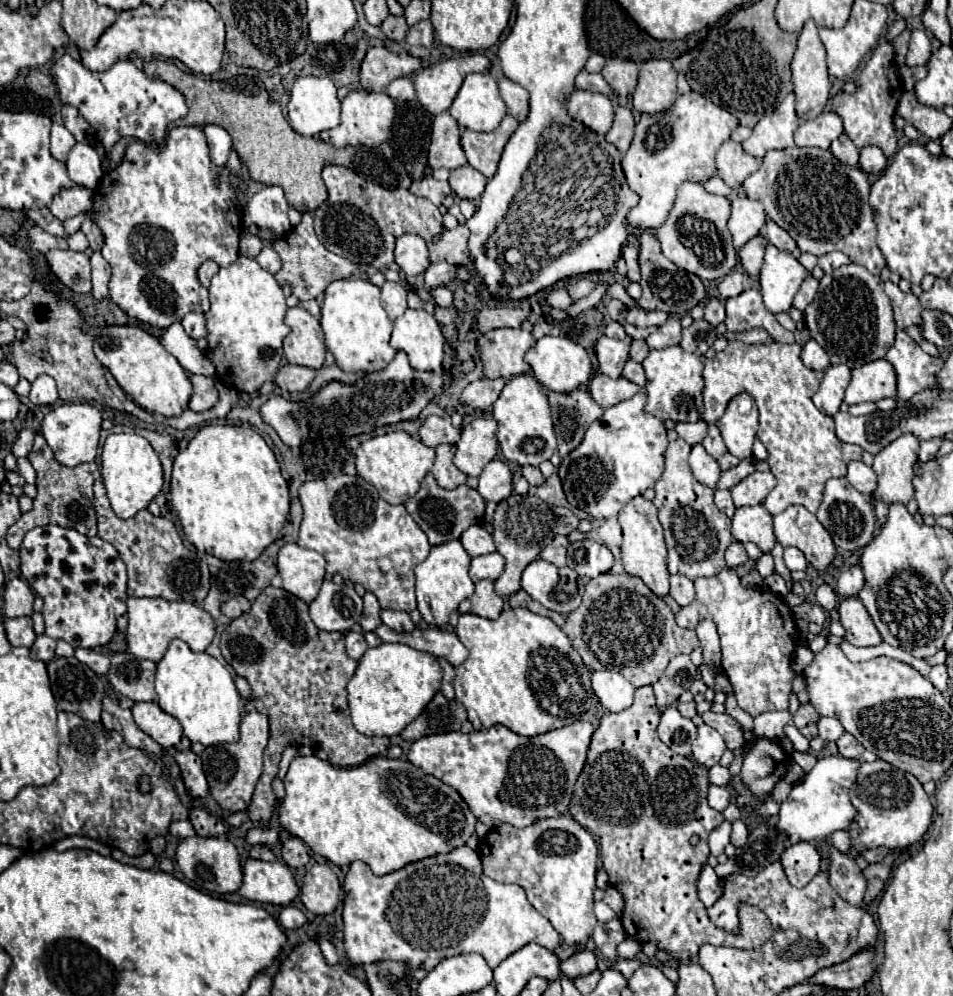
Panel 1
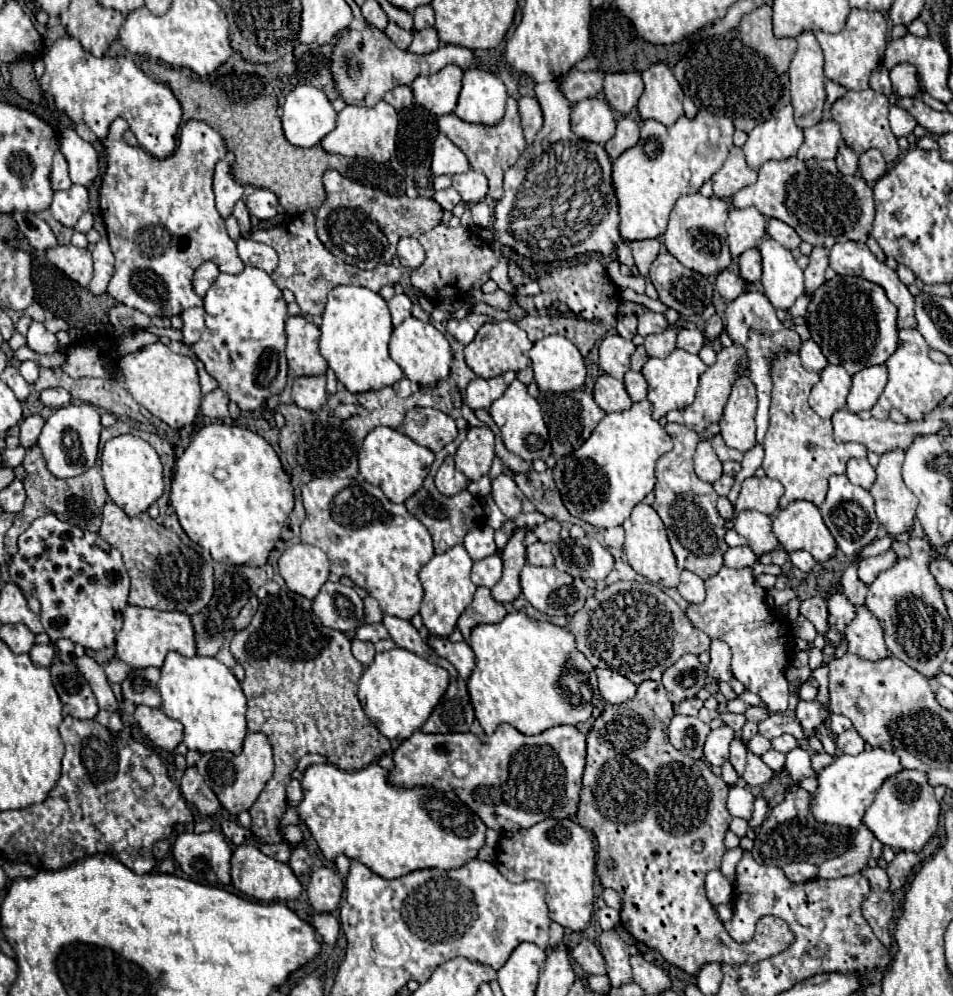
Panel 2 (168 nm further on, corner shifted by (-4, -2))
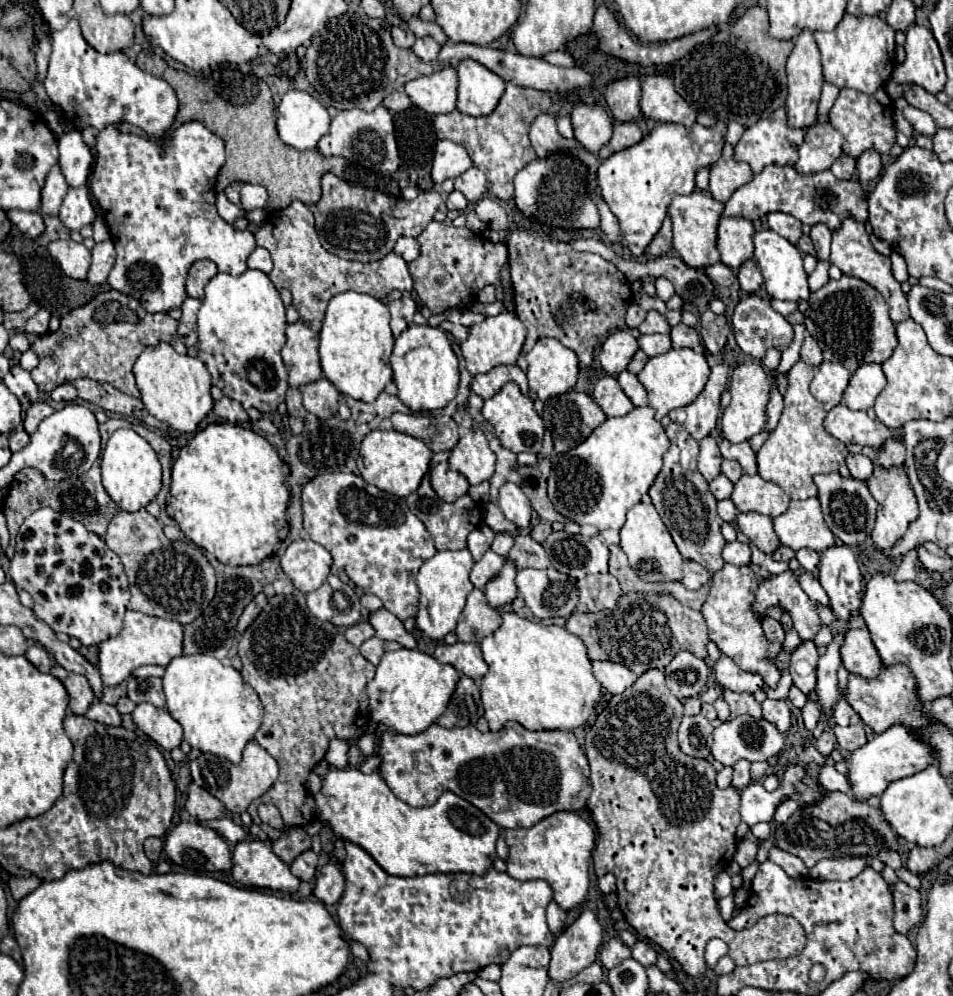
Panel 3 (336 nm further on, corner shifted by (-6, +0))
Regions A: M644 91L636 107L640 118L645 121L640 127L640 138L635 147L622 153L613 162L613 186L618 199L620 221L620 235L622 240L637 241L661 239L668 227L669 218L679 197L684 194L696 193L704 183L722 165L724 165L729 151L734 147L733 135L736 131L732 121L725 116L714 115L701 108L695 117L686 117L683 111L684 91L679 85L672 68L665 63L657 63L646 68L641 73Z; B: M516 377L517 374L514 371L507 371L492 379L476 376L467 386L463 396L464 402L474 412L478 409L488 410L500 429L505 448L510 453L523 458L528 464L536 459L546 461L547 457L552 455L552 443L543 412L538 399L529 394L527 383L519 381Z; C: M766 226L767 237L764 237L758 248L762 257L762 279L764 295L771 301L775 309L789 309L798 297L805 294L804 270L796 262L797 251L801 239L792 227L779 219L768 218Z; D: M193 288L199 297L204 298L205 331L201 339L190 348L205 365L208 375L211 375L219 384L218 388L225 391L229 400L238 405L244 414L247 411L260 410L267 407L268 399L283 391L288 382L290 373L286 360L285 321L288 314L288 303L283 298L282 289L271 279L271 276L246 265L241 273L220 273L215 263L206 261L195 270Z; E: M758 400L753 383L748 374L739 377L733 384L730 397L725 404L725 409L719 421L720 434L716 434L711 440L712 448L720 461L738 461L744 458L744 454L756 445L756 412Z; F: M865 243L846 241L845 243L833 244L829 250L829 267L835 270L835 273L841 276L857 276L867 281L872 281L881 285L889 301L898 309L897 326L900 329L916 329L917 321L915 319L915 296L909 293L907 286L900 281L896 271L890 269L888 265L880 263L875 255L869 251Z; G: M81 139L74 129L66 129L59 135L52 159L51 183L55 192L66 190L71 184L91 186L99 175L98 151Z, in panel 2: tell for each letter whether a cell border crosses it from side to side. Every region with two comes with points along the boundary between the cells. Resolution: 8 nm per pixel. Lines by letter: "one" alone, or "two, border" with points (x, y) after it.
A: two, border (682, 114), (669, 125), (651, 118), (644, 120)
B: two, border (515, 377), (502, 394), (488, 410)
C: two, border (767, 237), (773, 238), (794, 253)
D: two, border (220, 273), (204, 294), (204, 298)
E: two, border (720, 434), (728, 446), (739, 450), (743, 454)
F: one
G: two, border (59, 141), (60, 151), (66, 160), (68, 177), (72, 183)

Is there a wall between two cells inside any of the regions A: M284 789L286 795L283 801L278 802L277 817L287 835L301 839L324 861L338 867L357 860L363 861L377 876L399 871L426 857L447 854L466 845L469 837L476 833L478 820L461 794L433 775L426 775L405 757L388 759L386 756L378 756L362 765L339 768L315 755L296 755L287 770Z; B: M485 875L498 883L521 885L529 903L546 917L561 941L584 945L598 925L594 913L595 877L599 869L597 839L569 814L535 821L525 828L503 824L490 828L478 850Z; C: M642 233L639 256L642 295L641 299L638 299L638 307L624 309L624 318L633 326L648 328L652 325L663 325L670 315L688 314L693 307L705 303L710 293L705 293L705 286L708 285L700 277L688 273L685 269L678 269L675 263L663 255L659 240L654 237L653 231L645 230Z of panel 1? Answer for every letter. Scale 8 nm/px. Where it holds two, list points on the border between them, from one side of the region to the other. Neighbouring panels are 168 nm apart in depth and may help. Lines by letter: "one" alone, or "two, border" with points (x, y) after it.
A: one
B: one
C: two, border (638, 306), (648, 310), (661, 310), (669, 315)

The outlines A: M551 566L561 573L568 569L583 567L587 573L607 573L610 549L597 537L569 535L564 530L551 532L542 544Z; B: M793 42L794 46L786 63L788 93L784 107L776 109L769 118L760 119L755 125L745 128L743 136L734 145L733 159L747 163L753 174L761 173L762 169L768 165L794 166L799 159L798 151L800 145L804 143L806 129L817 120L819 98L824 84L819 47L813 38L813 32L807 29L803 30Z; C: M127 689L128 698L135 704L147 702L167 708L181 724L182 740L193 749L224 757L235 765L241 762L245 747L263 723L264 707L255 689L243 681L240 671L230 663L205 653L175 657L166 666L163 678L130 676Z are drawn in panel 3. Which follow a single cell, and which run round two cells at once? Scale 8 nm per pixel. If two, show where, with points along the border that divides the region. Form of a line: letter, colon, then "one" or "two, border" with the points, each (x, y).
A: one
B: two, border (784, 107), (786, 122), (792, 128), (802, 128), (805, 130)
C: two, border (162, 678), (161, 686), (166, 707)

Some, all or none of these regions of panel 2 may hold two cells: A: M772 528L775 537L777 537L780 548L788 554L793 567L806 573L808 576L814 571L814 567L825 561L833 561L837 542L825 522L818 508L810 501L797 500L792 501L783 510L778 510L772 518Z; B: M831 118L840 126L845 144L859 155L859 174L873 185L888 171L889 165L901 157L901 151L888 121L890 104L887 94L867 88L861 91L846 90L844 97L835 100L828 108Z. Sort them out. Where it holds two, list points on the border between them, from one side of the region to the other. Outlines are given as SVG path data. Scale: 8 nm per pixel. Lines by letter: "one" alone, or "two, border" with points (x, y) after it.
A: two, border (787, 553), (793, 550), (806, 550), (817, 564)
B: two, border (859, 155), (869, 148), (876, 148), (888, 165)

